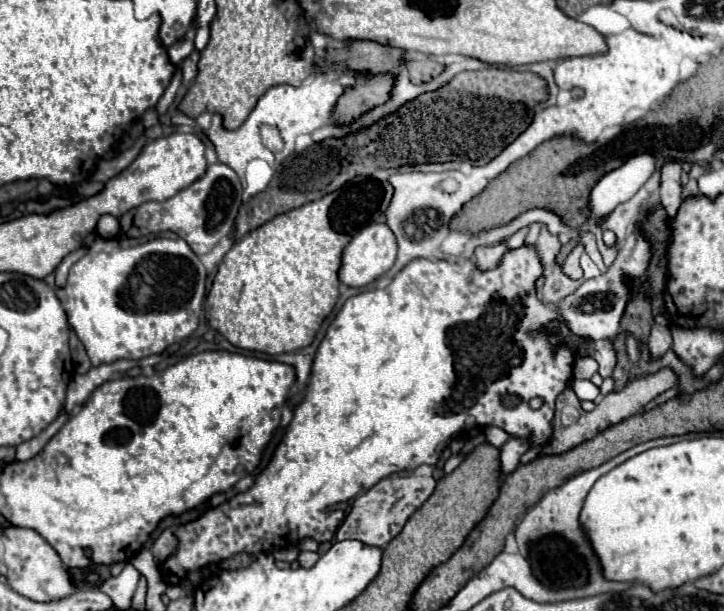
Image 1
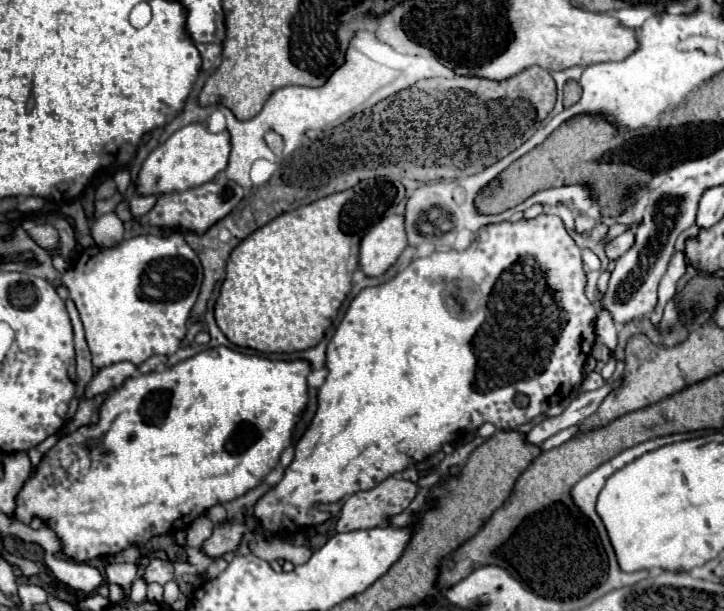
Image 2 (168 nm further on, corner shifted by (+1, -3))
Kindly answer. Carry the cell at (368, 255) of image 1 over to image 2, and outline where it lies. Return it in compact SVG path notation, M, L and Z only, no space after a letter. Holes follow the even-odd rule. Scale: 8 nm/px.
M386 216L360 242L360 268L368 276L380 276L398 260L404 248L404 216Z

